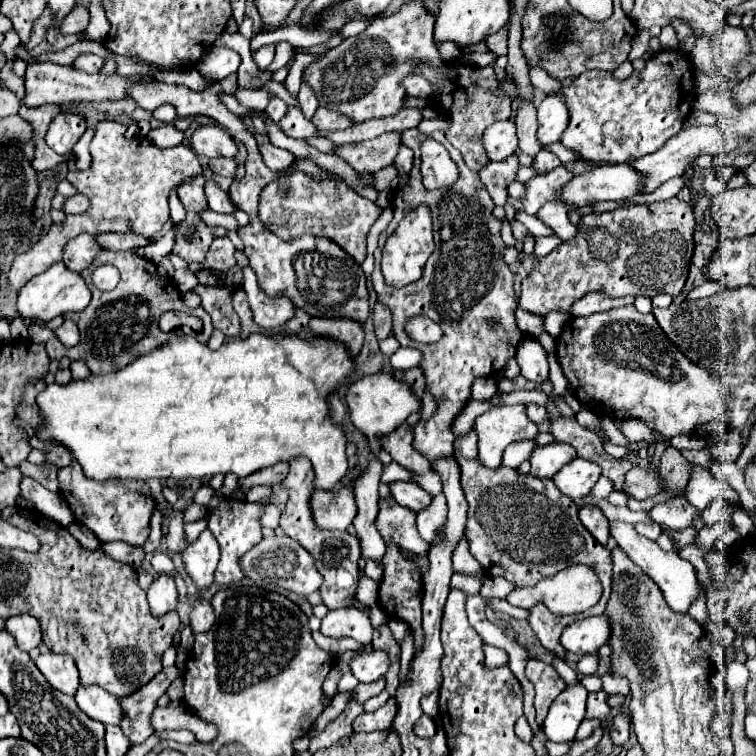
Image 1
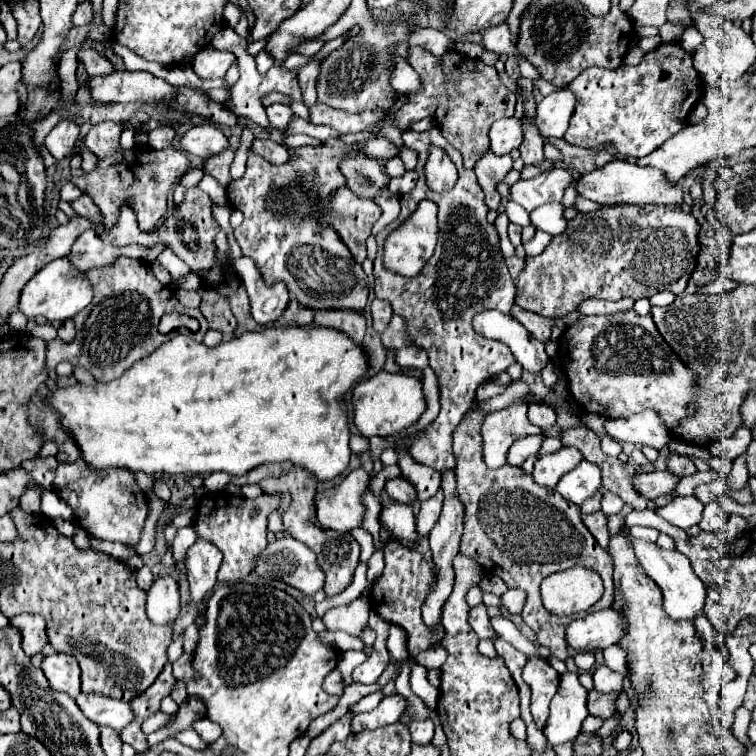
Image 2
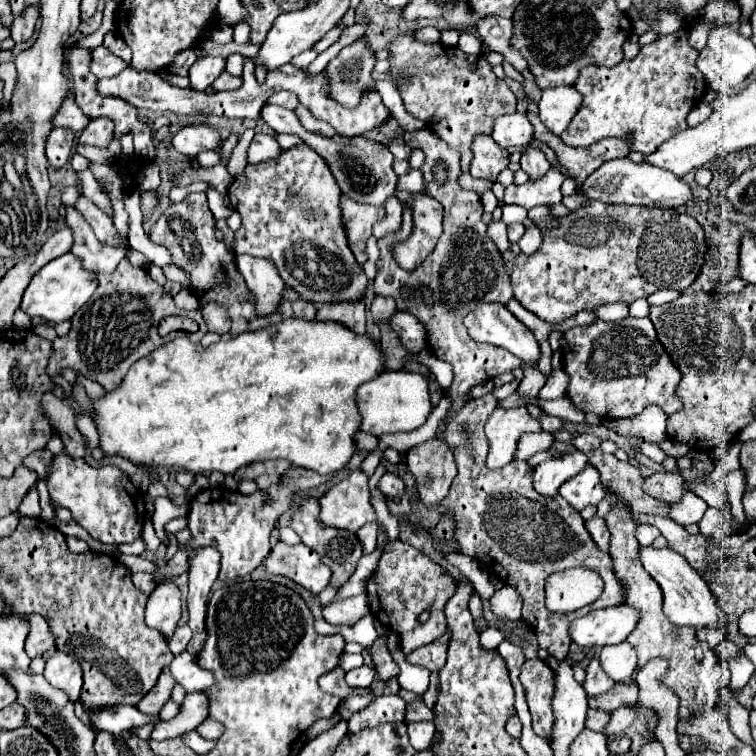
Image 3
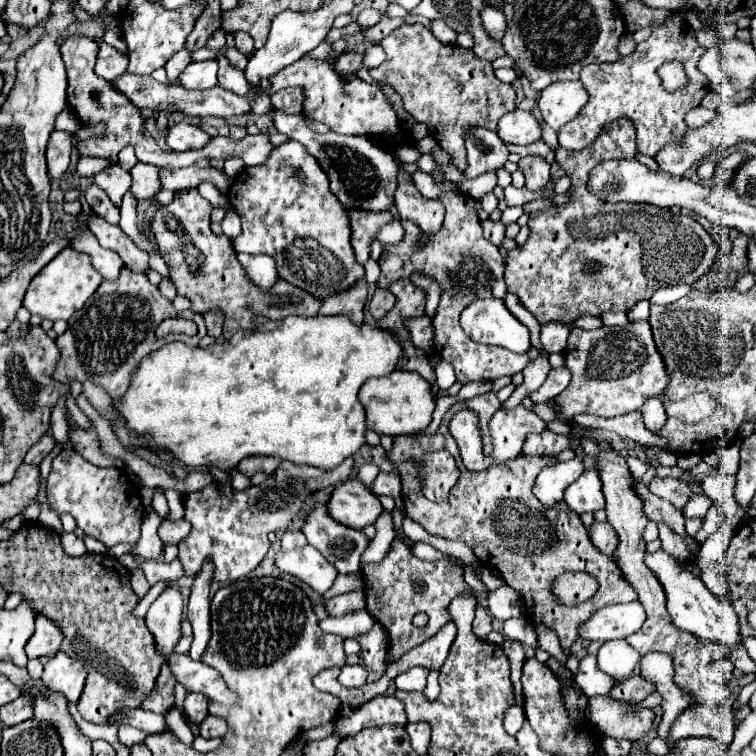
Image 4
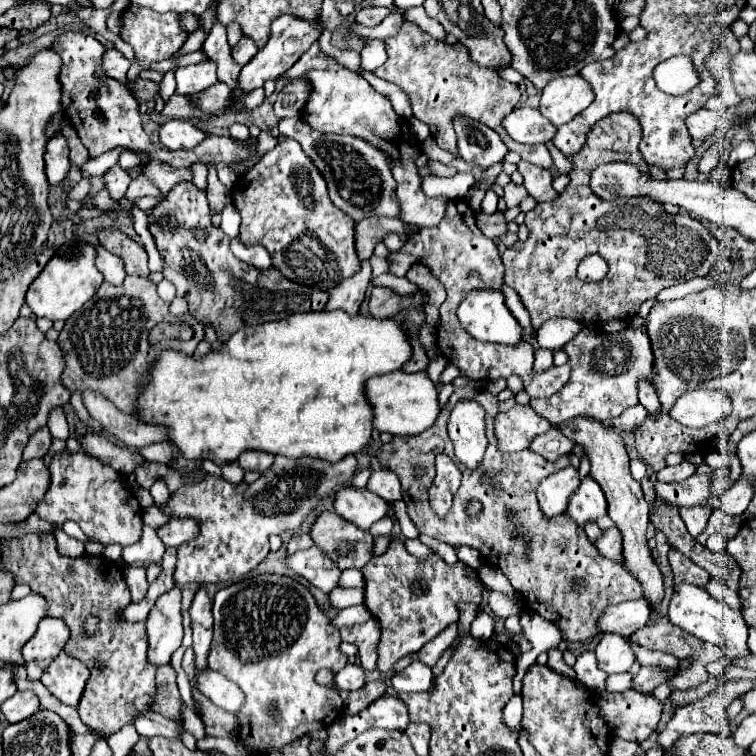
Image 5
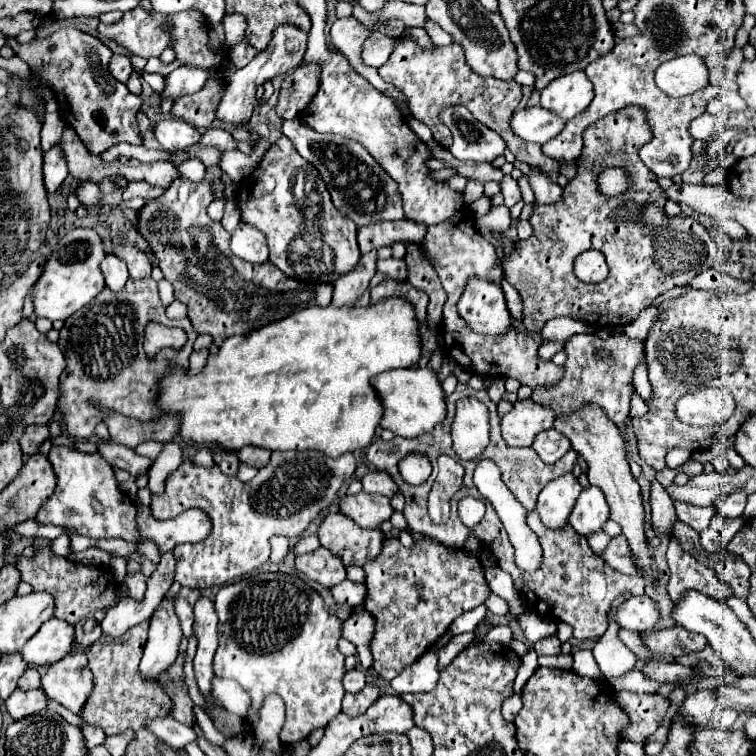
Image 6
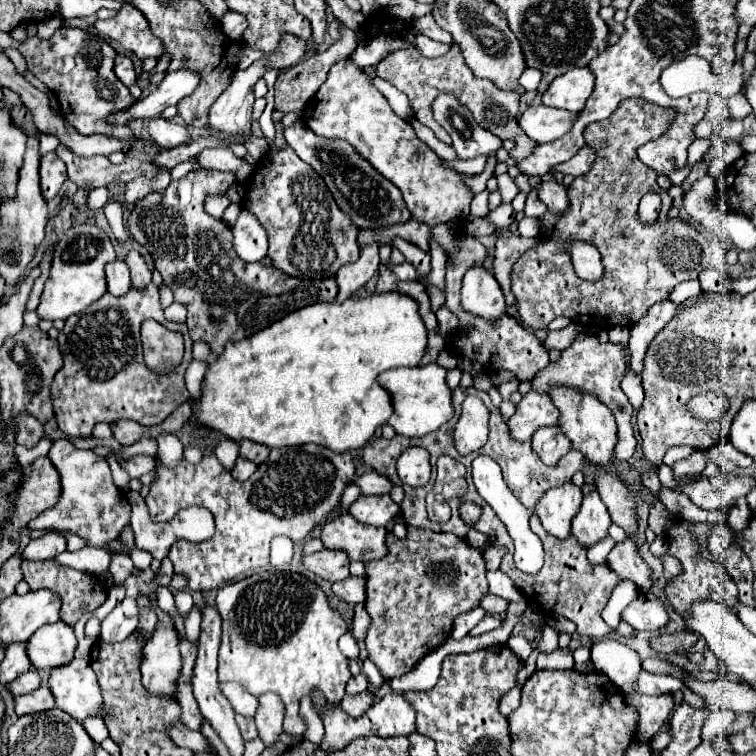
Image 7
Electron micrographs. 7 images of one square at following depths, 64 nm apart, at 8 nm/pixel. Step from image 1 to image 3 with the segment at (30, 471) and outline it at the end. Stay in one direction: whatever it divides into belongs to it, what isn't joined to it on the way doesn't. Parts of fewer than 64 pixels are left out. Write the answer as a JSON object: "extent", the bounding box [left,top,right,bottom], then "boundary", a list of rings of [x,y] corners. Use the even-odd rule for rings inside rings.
{"extent":[24,448,52,478],"boundary":[[[42,448],[42,450],[38,450],[38,452],[32,452],[30,456],[24,458],[24,466],[36,470],[40,478],[44,478],[44,476],[48,474],[50,464],[52,464],[52,452],[46,450],[46,448]]]}

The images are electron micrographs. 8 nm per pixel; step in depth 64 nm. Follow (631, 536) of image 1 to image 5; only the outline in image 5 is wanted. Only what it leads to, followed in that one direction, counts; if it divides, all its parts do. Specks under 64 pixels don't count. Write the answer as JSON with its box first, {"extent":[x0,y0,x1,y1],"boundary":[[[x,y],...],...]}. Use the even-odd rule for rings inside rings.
{"extent":[668,584,752,664],"boundary":[[[680,584],[674,588],[674,596],[668,606],[668,618],[672,624],[680,626],[684,632],[690,632],[704,642],[712,642],[718,648],[722,648],[722,656],[734,664],[738,658],[750,658],[752,652],[748,648],[748,626],[740,612],[732,610],[722,600],[712,598],[704,588],[698,588],[694,584]]]}

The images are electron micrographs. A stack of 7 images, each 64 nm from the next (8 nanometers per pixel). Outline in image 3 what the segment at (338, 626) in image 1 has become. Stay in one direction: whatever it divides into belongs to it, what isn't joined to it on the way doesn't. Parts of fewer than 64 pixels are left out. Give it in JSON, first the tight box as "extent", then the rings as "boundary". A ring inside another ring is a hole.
{"extent":[324,594,370,624],"boundary":[[[366,594],[350,596],[324,606],[324,620],[330,624],[354,624],[366,614],[370,614]]]}

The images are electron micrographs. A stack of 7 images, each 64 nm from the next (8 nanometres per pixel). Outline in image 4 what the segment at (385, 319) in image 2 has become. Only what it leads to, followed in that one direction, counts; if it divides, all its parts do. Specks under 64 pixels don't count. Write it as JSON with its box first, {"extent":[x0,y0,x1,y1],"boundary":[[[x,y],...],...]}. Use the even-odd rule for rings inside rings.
{"extent":[368,288,396,320],"boundary":[[[376,288],[374,296],[372,296],[372,300],[370,300],[368,310],[370,310],[370,314],[372,314],[376,320],[380,320],[380,318],[384,318],[384,316],[392,310],[394,304],[396,304],[396,298],[394,298],[394,294],[392,294],[390,290]]]}

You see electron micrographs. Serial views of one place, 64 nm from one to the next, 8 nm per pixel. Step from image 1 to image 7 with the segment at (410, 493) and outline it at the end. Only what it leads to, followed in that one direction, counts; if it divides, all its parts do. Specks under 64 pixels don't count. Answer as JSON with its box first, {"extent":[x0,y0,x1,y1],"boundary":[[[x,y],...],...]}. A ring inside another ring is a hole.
{"extent":[354,472,392,496],"boundary":[[[366,472],[354,482],[360,488],[360,494],[370,496],[370,494],[388,494],[392,488],[392,482],[386,476],[380,476],[378,472]]]}

